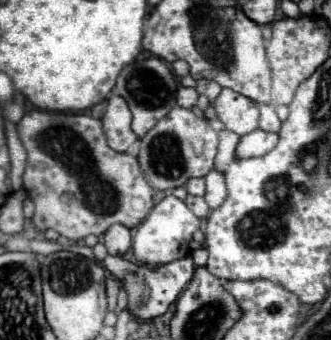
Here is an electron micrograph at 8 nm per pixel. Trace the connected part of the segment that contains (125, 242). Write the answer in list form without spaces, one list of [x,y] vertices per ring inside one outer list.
[[[114,224],[104,234],[104,244],[108,248],[108,254],[124,256],[130,250],[130,246],[132,246],[132,230],[122,226],[122,224]]]

